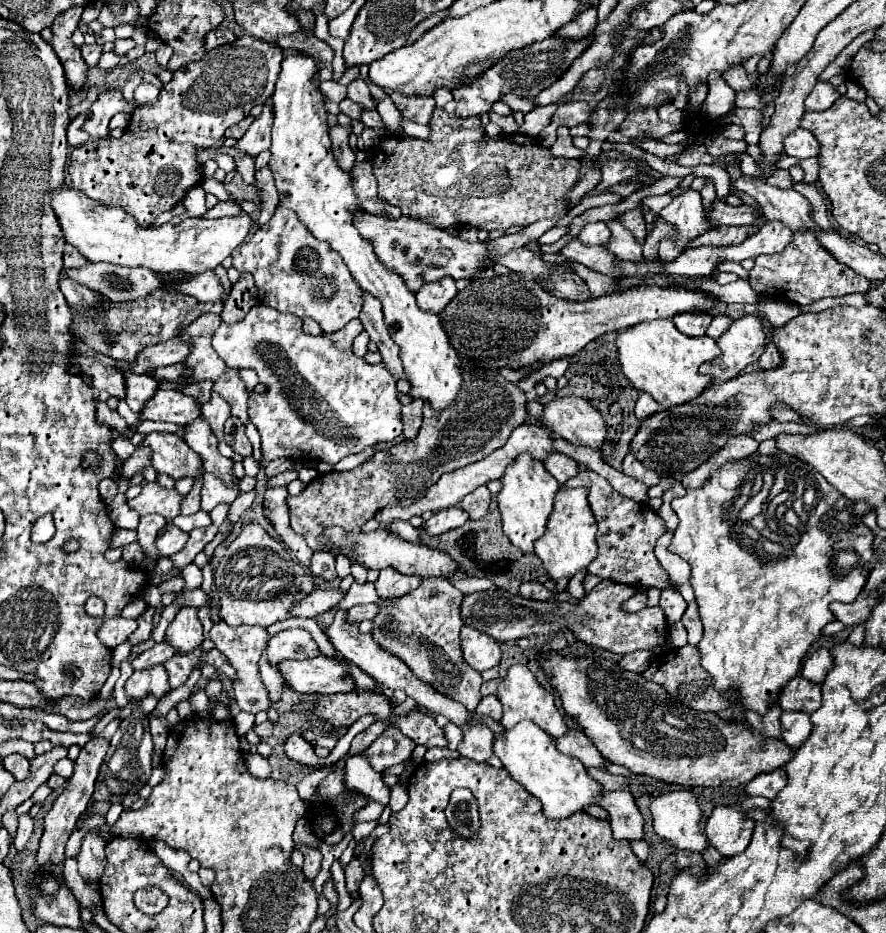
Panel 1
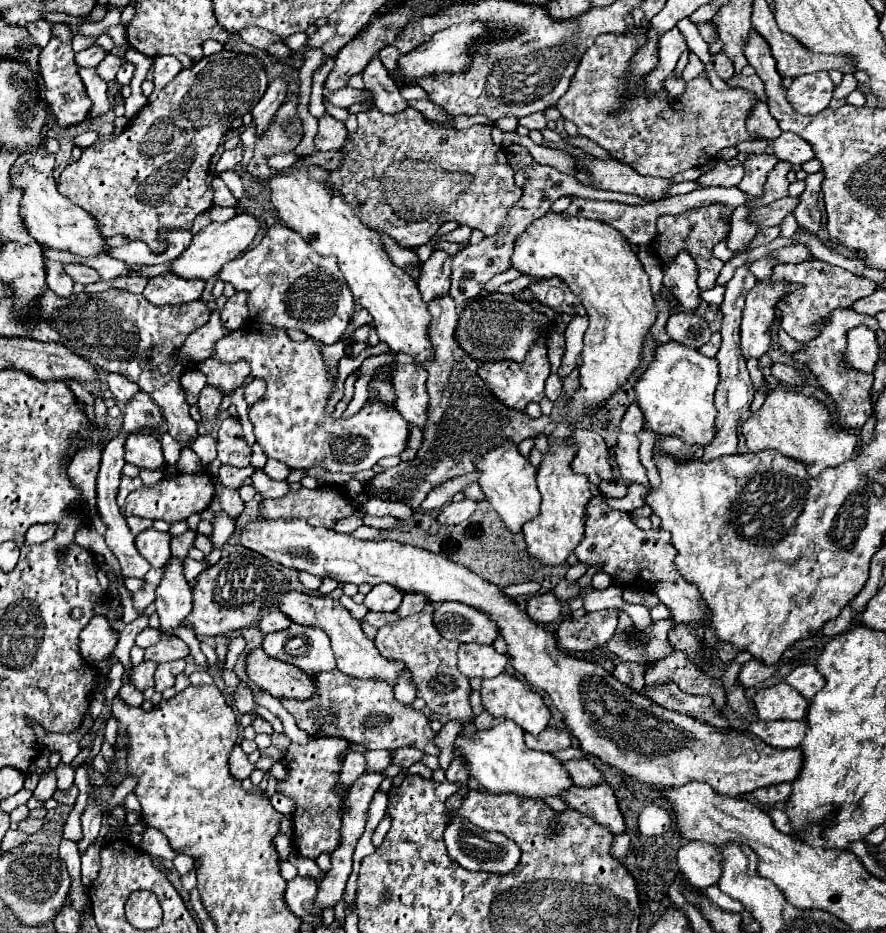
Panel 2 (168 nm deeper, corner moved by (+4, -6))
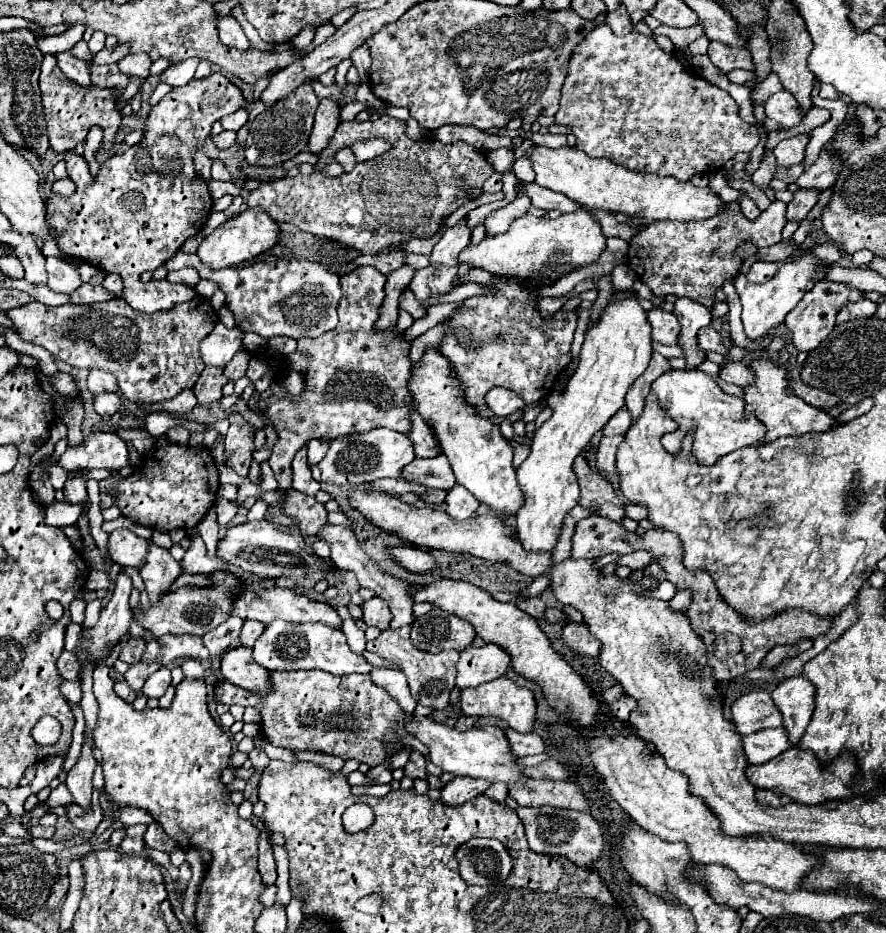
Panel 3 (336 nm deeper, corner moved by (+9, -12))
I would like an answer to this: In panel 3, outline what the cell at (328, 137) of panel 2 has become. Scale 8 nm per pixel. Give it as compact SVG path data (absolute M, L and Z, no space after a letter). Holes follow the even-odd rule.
M323 98L315 114L315 126L309 138L309 152L321 154L333 136L333 130L339 126L339 104L333 98Z

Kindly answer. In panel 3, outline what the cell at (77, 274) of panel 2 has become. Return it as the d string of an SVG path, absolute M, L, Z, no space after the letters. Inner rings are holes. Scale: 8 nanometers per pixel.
M83 282L71 294L73 304L93 304L93 302L103 302L103 300L111 300L111 298L117 298L117 296L109 294L101 284L91 284L91 282Z

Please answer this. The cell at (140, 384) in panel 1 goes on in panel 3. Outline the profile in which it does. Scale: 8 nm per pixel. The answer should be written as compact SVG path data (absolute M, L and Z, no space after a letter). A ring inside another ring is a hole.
M91 370L87 376L87 386L93 394L101 394L101 392L117 392L117 382L113 378L113 374L109 372L101 372L101 370Z

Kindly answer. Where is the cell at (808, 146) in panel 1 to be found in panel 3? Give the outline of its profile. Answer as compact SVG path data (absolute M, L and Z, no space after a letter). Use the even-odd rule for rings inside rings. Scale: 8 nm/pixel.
M801 134L801 136L795 136L795 138L787 138L783 142L779 142L773 150L775 158L777 158L777 164L779 166L795 166L803 160L805 156L805 146L809 142L809 134Z

